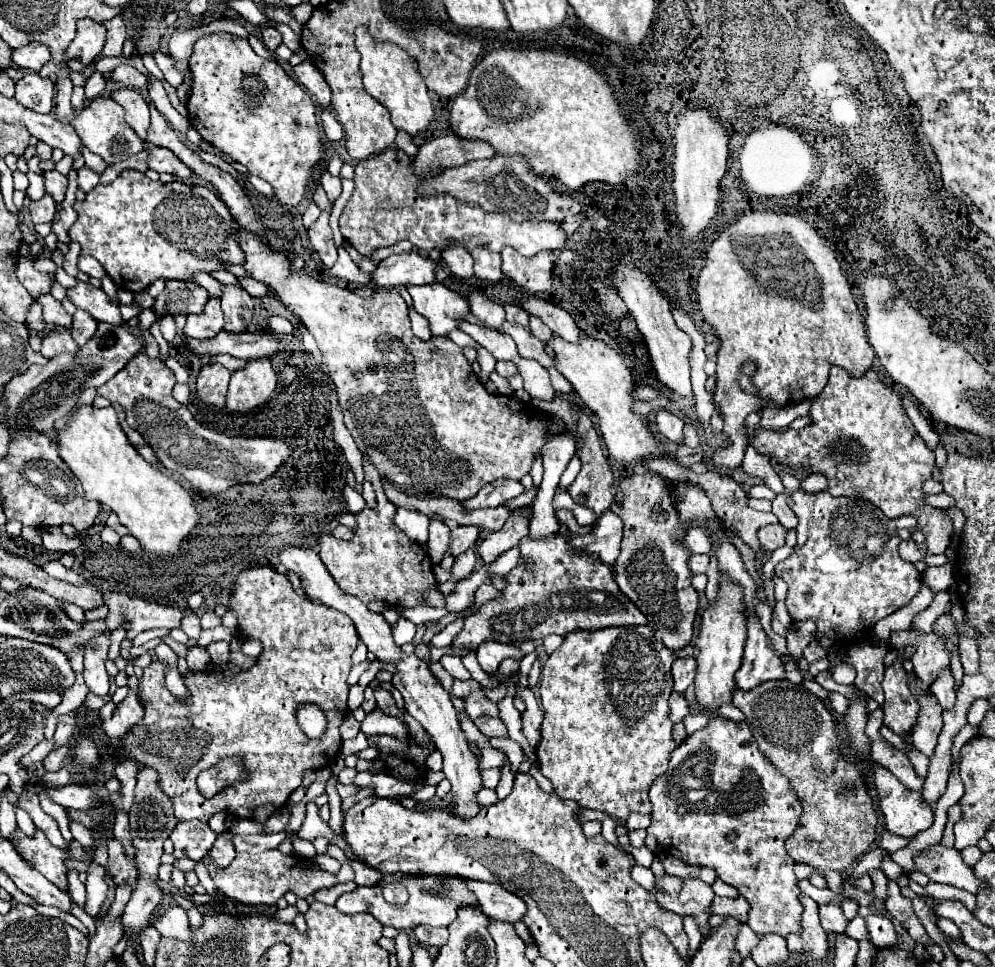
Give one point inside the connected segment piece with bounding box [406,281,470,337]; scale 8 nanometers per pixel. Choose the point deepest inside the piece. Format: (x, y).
(444, 309)

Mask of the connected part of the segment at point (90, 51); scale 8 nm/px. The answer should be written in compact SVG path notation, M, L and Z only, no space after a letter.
M92 19L78 21L76 39L66 49L68 67L72 71L82 71L102 53L104 43L106 43L106 27L104 25L92 21Z

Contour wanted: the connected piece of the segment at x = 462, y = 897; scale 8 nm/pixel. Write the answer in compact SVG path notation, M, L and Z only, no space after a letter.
M430 875L430 877L400 877L400 883L408 889L410 897L404 905L390 905L384 895L382 887L358 887L350 893L344 893L336 907L342 913L354 915L354 913L370 913L374 915L382 925L392 925L396 929L410 929L418 925L432 925L432 927L448 927L456 919L456 911L464 905L478 907L476 895L466 887L466 881L462 877L446 877L446 875Z

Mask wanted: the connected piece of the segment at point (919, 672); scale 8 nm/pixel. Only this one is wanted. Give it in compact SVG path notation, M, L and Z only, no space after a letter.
M922 633L916 637L916 653L912 657L914 673L922 683L932 683L938 673L950 665L950 653L944 641L934 633Z

